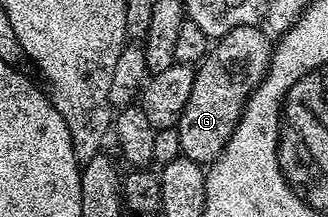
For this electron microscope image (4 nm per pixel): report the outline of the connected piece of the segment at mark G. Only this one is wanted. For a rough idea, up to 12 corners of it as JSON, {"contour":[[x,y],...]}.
{"contour":[[264,28],[216,38],[175,126],[181,156],[227,147],[273,60]]}

